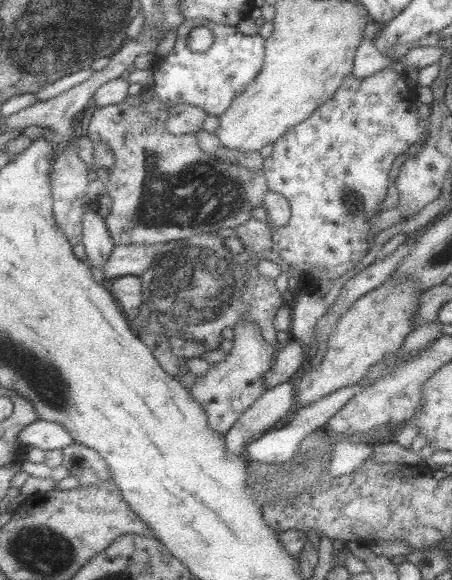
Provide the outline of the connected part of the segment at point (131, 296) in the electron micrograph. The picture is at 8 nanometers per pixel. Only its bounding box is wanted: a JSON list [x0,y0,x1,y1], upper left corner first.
[109,275,143,324]

